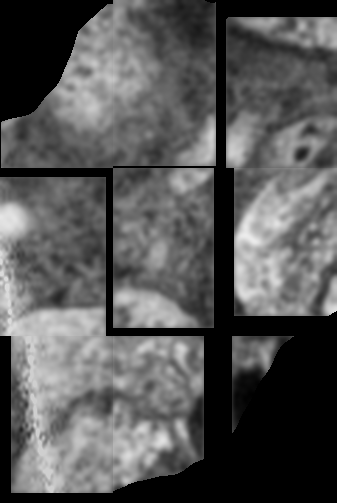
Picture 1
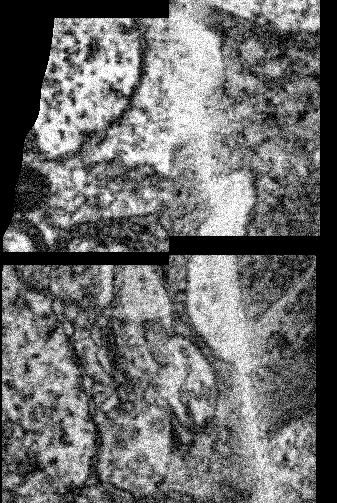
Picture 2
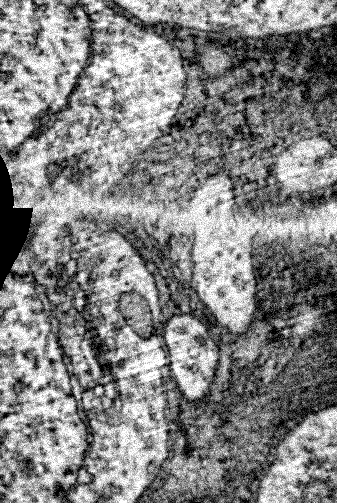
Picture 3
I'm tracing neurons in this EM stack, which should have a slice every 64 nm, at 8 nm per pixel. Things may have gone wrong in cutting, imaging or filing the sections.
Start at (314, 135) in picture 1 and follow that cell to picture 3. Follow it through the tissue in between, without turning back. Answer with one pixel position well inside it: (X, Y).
(194, 357)

